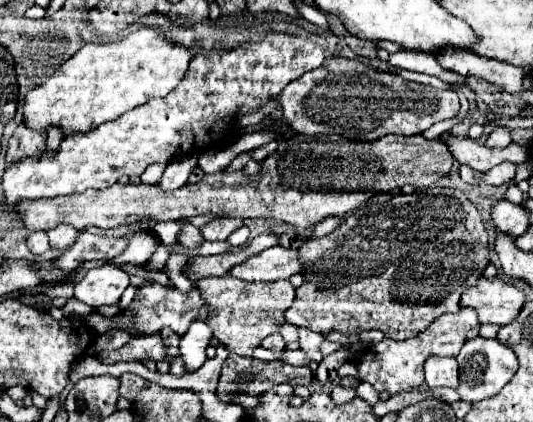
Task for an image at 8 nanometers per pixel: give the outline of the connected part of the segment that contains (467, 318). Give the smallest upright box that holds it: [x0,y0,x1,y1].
[356,309,478,395]

